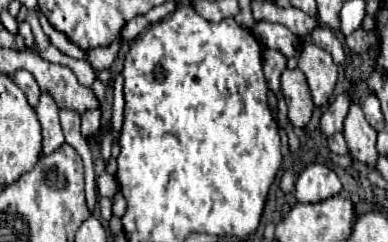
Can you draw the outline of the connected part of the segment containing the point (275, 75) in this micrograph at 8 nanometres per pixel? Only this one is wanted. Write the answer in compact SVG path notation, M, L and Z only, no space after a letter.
M266 49L264 51L264 75L268 89L276 95L280 91L280 75L286 69L286 57L280 51Z

